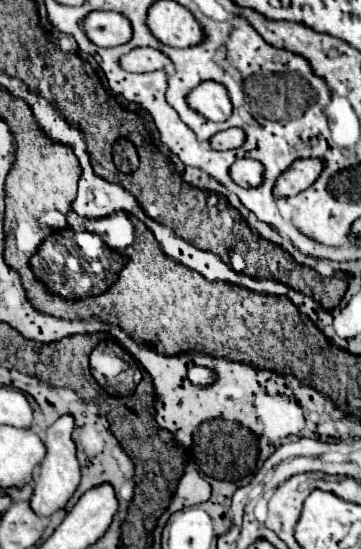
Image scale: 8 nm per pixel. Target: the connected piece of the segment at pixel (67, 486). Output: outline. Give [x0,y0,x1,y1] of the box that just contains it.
[31,414,81,516]

